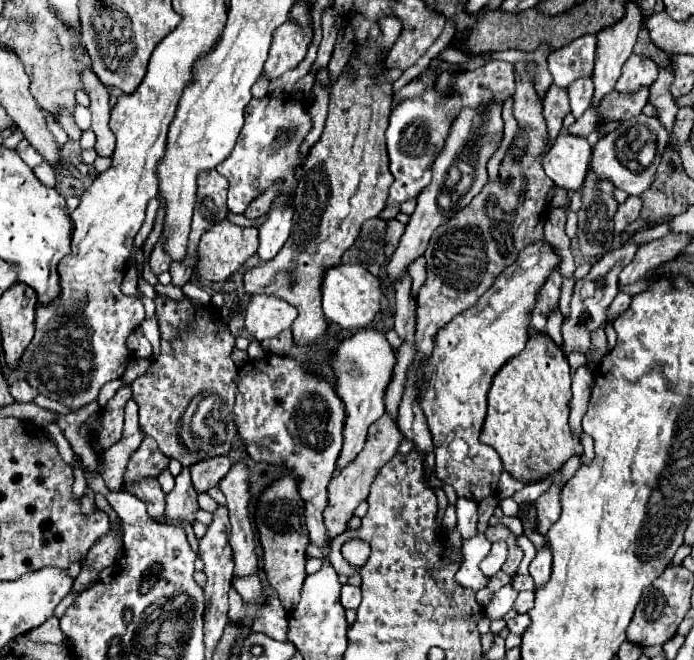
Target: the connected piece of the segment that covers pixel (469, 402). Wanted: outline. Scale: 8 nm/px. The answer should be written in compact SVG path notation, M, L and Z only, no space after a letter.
M537 240L523 248L517 260L507 266L493 286L467 312L455 316L437 332L435 350L423 364L423 370L435 374L435 398L421 398L435 446L435 472L443 484L451 484L461 498L481 498L497 492L497 482L503 472L499 454L479 442L479 432L487 414L487 392L493 376L507 360L517 356L529 338L531 310L547 276L561 264L561 256L547 240Z

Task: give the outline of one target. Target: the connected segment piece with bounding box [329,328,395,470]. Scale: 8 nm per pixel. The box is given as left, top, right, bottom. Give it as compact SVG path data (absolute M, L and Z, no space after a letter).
M361 328L351 338L345 338L341 344L337 344L331 350L329 366L337 378L335 390L343 398L345 408L347 408L347 422L345 422L345 432L343 432L345 442L343 442L343 450L337 460L337 470L343 470L361 452L369 426L385 412L383 396L385 396L385 390L387 390L391 376L393 376L395 350L387 342L385 330Z

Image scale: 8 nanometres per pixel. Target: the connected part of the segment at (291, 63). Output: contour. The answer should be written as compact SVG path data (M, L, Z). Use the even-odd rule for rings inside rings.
M287 20L279 30L275 30L269 58L265 62L265 76L269 80L285 74L295 68L307 54L307 48L313 42L313 26L299 26L293 20Z

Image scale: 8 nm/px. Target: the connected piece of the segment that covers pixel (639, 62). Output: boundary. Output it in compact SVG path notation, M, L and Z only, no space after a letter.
M631 54L629 60L623 64L623 74L615 84L615 90L625 94L639 92L643 86L651 86L657 80L657 72L659 68L653 60Z

